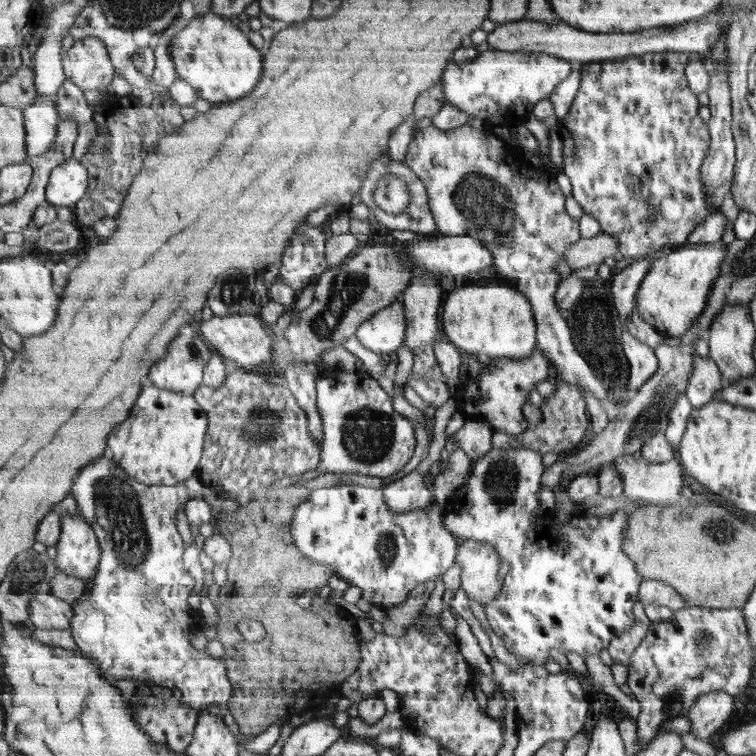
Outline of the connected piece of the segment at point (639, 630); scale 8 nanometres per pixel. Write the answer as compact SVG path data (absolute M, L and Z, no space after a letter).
M638 602L636 604L634 614L637 623L633 625L631 631L616 636L608 648L608 651L614 660L619 660L621 661L621 664L629 666L631 666L631 657L633 656L635 649L643 642L643 639L647 636L647 633L653 624L646 613L646 605L643 604L643 602Z

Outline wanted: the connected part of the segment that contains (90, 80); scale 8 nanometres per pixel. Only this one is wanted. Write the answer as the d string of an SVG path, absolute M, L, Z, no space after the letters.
M101 37L75 40L64 56L66 76L79 88L99 92L117 78L108 46Z

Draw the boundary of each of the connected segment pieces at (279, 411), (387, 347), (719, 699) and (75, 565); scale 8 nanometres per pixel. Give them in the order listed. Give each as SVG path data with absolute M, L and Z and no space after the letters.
M241 367L227 374L226 384L223 384L220 390L214 390L202 385L200 390L197 391L197 394L195 394L195 398L208 412L209 417L208 434L206 435L206 442L204 444L204 455L200 462L200 468L198 469L198 475L207 492L215 490L222 493L225 498L232 498L234 492L239 494L239 491L247 488L252 495L253 492L257 491L260 487L269 487L273 484L274 480L285 478L285 476L299 476L305 474L305 472L313 472L313 470L319 468L319 464L321 464L321 449L319 448L319 444L315 442L315 438L311 436L311 432L309 432L309 414L305 409L301 408L287 384L282 384L281 386L268 384L265 376L259 375L251 369Z
M395 302L391 307L380 311L373 319L367 320L356 333L356 337L361 344L376 353L383 355L385 358L389 352L399 350L405 343L405 336L408 332L408 316L403 302Z
M723 690L699 696L687 716L691 734L701 741L707 741L723 724L726 725L735 708L733 696Z
M79 512L75 515L62 513L61 535L55 558L57 567L69 576L85 579L90 584L97 573L101 557L103 557L103 552L99 538L85 518Z

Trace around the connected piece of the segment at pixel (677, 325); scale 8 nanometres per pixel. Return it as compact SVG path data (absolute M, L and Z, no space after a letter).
M721 239L713 244L686 243L654 260L637 294L636 308L642 320L665 338L681 337L691 331L708 308L707 302L722 274L728 253L729 246Z

